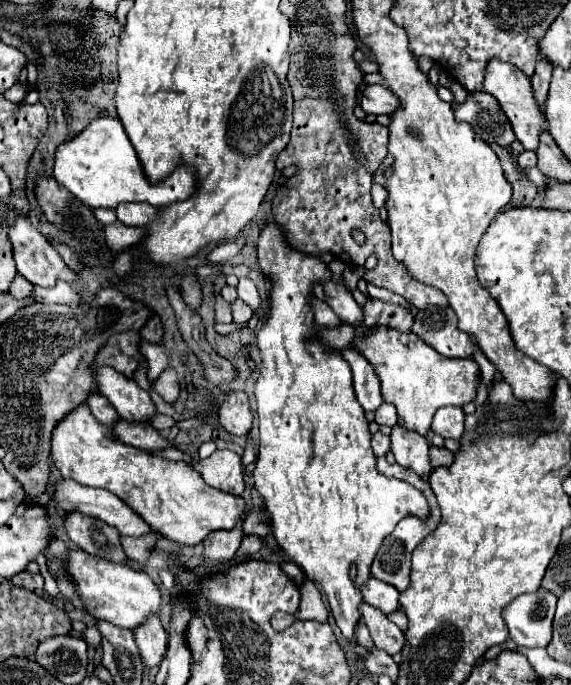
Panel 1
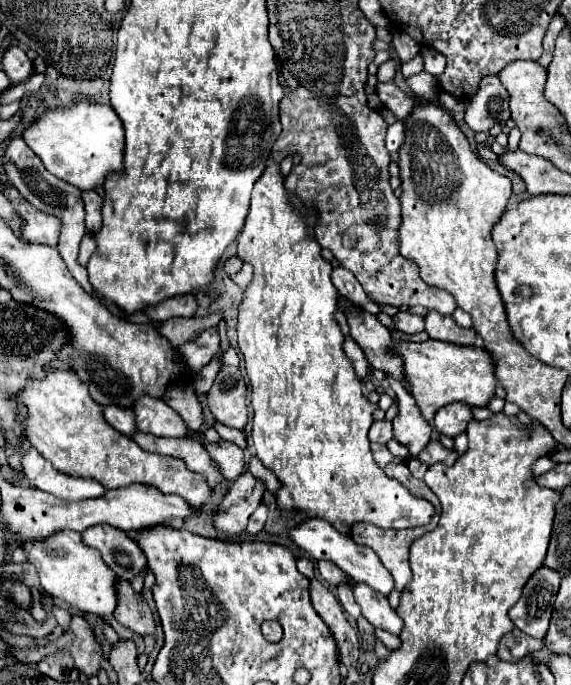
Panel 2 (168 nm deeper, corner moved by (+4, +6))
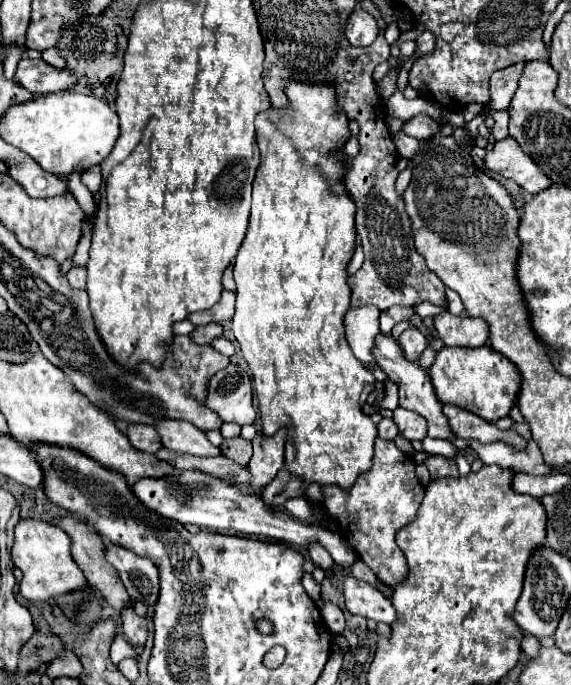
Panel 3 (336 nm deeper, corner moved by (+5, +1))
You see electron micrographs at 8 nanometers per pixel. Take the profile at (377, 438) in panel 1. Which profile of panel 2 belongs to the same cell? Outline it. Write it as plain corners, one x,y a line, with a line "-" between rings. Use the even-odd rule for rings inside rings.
381,420
381,422
373,422
373,424
371,424
371,430
369,430
369,440
371,440
371,442
385,444
385,442
389,442
391,438
393,438
391,422

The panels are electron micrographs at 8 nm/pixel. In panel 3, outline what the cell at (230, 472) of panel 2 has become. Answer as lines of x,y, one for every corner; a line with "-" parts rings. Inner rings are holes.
244,437
226,439
220,449
222,449
224,457
230,457
232,461
236,461
240,465
248,465
248,461
252,457
252,443
246,441

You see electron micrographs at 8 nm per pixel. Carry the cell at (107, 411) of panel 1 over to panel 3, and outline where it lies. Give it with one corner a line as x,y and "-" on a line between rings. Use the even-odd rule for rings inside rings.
128,423
126,425
126,435
130,439
130,443
144,451
144,453
156,453
158,449
162,449
160,445
160,437
156,437
156,429
150,425
138,425
138,423

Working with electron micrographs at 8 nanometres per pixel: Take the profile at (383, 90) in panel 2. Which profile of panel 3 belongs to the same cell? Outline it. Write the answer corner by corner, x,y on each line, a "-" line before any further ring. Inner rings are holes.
416,115
414,119
404,123
404,133
408,133
410,137
416,137
420,141
428,141
428,137
434,137
440,131
440,125
436,119
428,117
428,115

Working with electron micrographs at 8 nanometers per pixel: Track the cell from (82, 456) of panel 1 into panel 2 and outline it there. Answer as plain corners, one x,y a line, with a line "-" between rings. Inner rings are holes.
51,370
45,380
29,382
17,402
29,408
25,420
27,440
57,470
69,476
93,478
107,490
129,484
151,484
161,494
179,494
193,510
203,510
209,502
213,488
205,484
205,476
197,476
183,460
145,452
129,436
111,428
103,418
103,408
91,400
89,390
75,374

